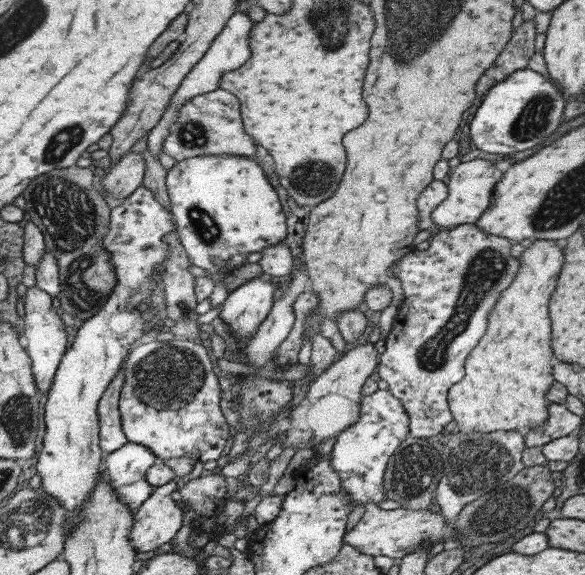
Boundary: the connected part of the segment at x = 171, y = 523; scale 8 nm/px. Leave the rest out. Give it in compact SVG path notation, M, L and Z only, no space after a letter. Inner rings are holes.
M175 478L166 485L154 487L151 496L147 498L134 513L134 523L130 532L130 541L136 552L157 550L159 546L169 542L183 526L187 509L177 496L182 479Z

